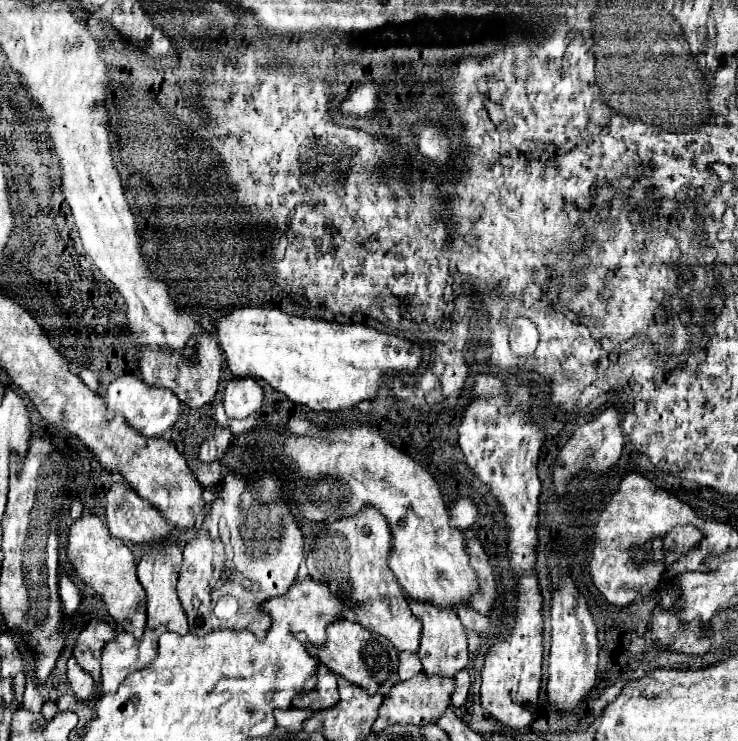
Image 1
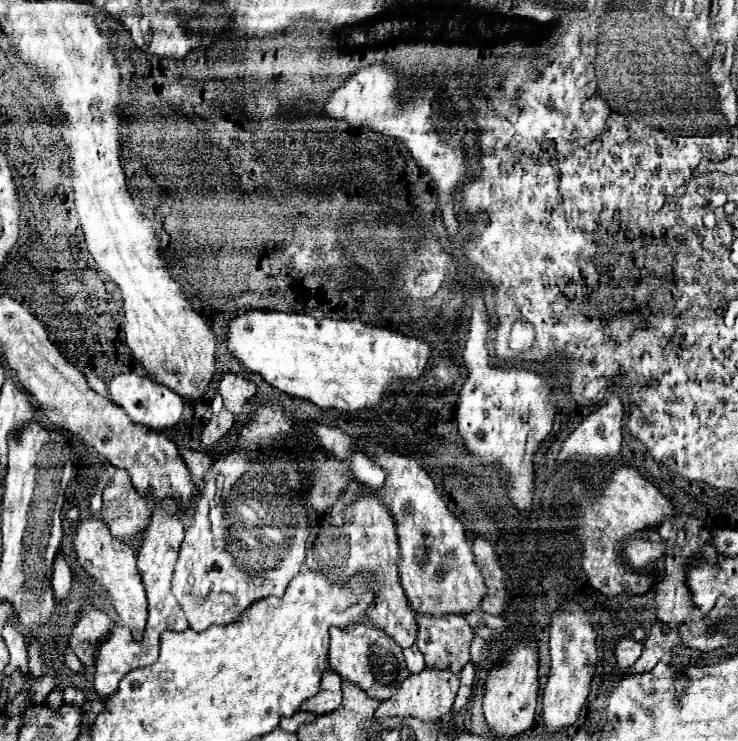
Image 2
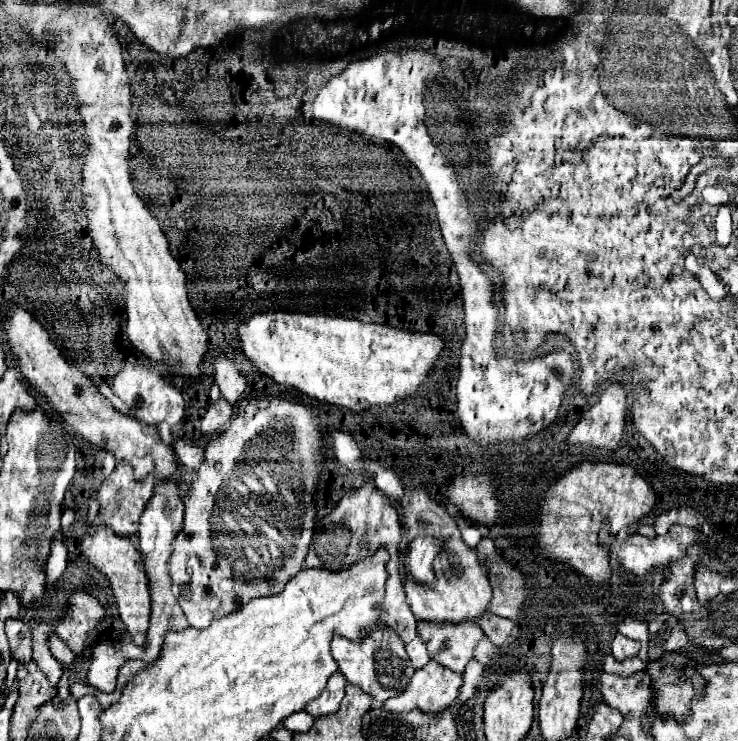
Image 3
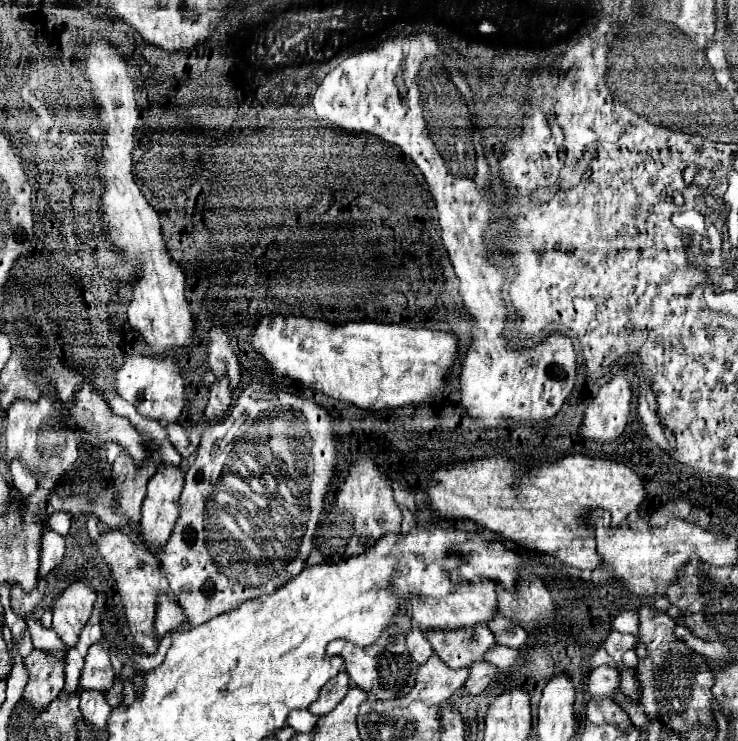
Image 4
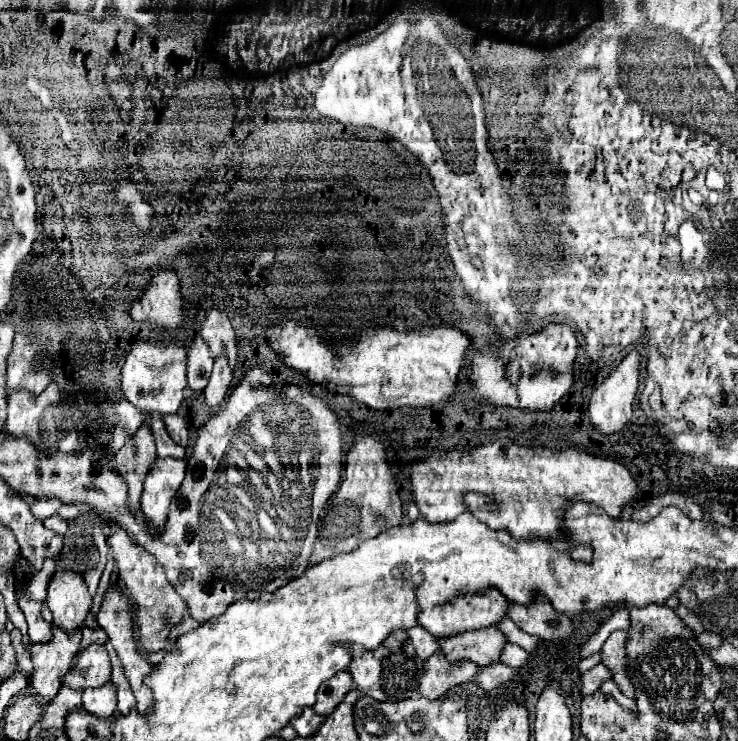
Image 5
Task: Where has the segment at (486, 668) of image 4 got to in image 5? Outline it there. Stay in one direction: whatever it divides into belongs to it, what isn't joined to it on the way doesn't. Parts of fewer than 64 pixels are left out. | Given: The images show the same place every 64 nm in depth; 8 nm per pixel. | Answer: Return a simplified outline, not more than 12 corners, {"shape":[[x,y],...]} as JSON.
{"shape":[[504,664],[482,666],[474,684],[492,690],[510,682],[516,668]]}

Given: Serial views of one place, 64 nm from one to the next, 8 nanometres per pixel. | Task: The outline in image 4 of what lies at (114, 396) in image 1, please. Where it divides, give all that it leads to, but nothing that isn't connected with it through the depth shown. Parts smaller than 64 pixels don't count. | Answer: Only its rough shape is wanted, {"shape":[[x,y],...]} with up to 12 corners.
{"shape":[[130,356],[116,390],[138,414],[176,422],[184,380],[170,358]]}

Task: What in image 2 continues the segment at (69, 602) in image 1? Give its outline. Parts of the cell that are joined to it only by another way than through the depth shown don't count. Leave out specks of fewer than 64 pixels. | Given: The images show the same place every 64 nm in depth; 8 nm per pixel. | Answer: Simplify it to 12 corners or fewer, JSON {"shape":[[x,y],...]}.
{"shape":[[60,552],[52,588],[58,600],[68,600],[72,570]]}

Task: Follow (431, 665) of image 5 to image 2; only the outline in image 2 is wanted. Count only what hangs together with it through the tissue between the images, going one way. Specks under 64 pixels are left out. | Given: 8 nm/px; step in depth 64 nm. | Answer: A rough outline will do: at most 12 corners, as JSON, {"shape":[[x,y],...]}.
{"shape":[[422,670],[376,710],[376,720],[436,722],[454,704],[458,676]]}

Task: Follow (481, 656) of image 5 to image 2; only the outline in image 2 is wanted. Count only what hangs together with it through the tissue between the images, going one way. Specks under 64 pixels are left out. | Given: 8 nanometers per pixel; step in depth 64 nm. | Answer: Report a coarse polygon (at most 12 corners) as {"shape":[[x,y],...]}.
{"shape":[[416,612],[426,668],[458,674],[472,628],[458,614]]}

